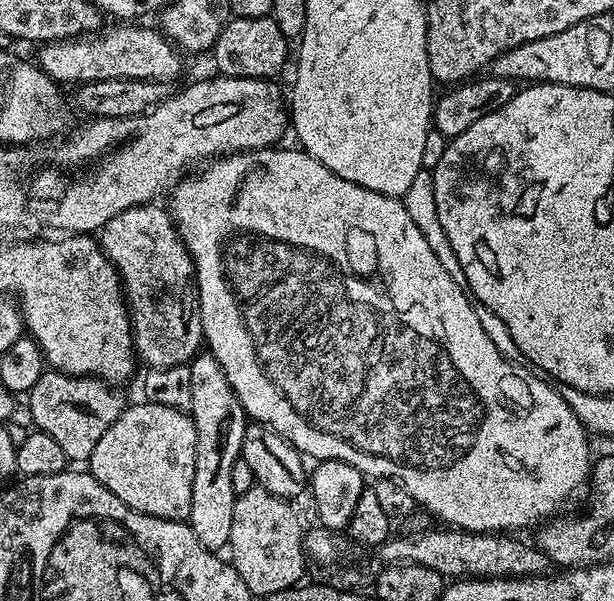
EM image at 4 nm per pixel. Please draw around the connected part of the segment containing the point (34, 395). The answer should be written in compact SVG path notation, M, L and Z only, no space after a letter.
M51 369L45 370L42 377L38 377L38 385L34 385L27 393L28 411L32 414L31 426L37 431L46 433L54 437L54 441L62 448L62 453L70 461L86 461L90 453L94 453L94 445L98 445L98 440L102 438L102 433L118 421L121 411L124 410L125 400L120 400L120 395L115 386L104 383L100 379L93 379L90 375L67 375L61 371Z

